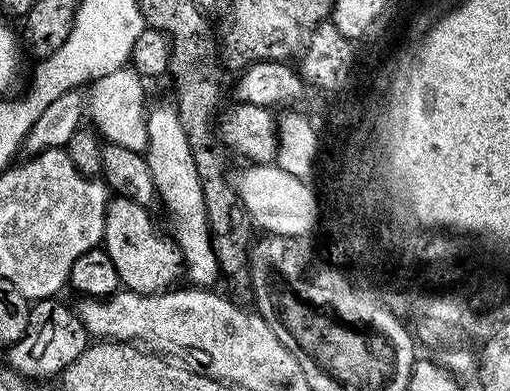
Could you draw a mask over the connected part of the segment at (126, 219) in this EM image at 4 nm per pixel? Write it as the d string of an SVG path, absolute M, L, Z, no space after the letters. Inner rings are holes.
M115 197L108 202L105 213L102 248L109 253L120 284L137 294L157 294L174 288L184 274L183 254L170 238L155 228L150 210L133 200Z

